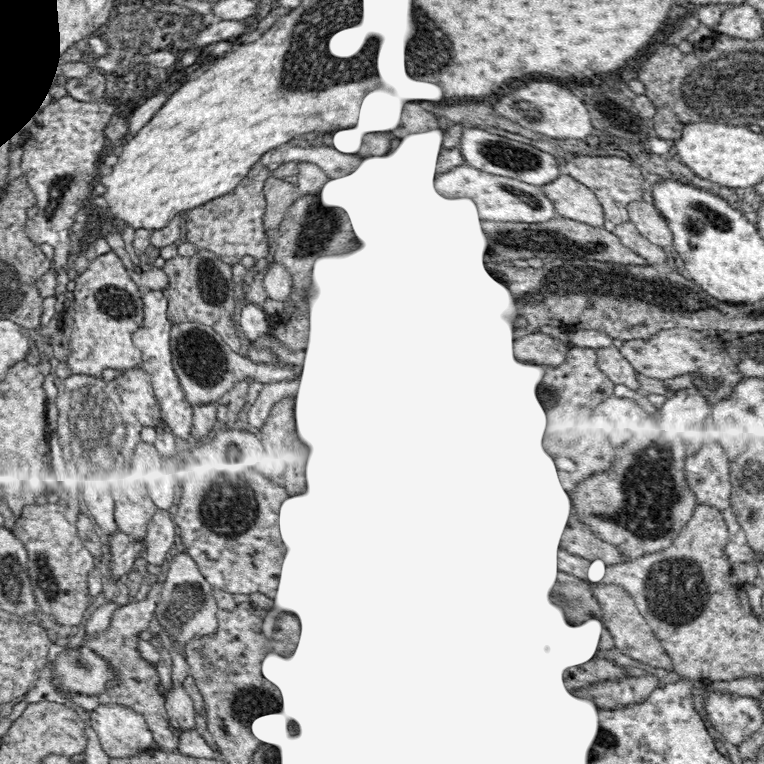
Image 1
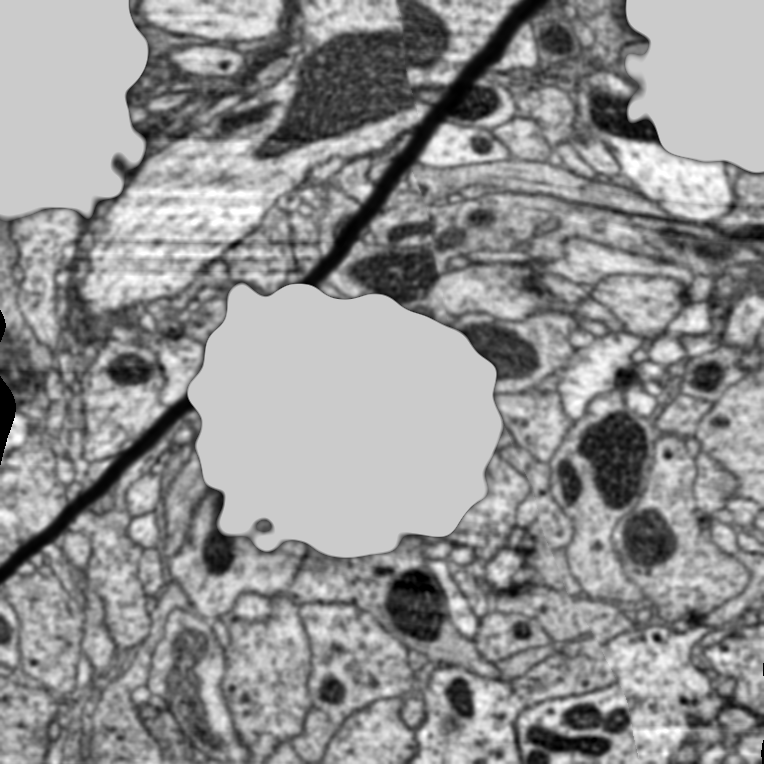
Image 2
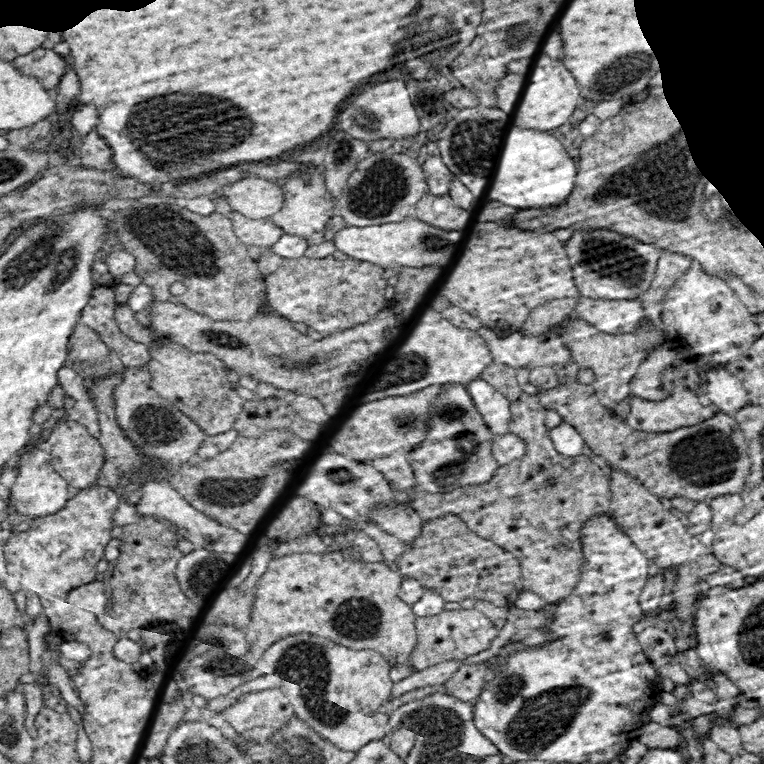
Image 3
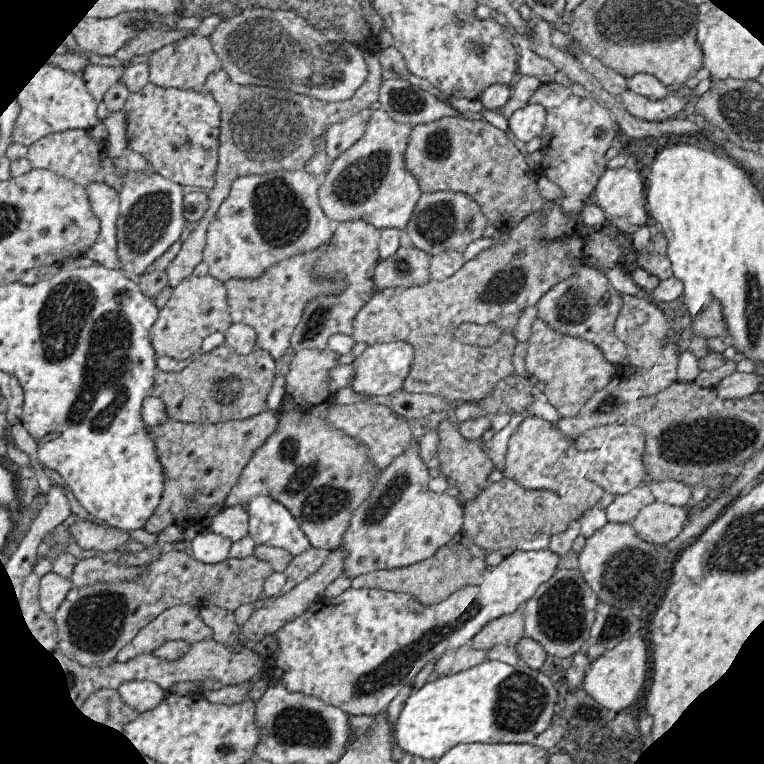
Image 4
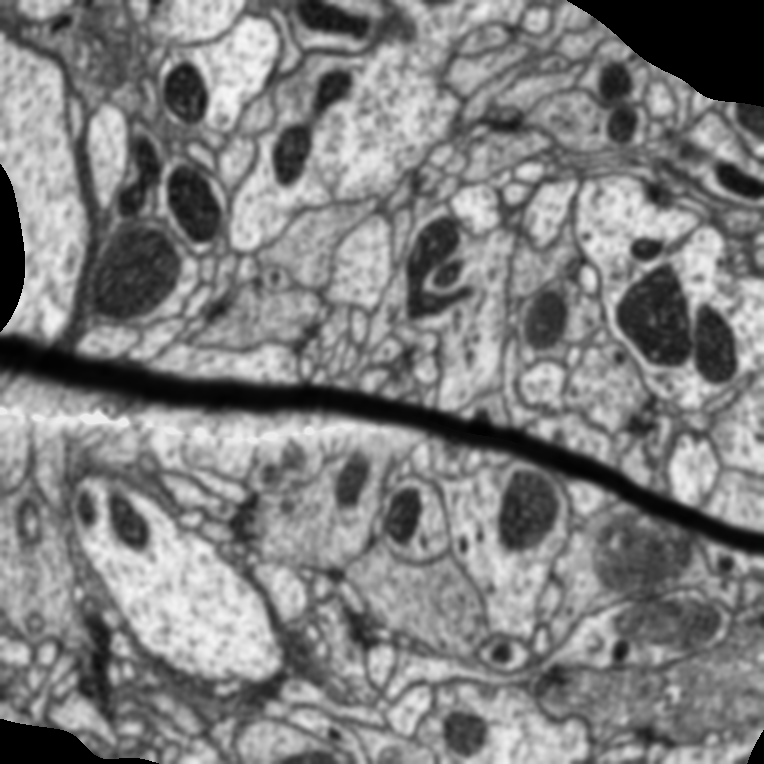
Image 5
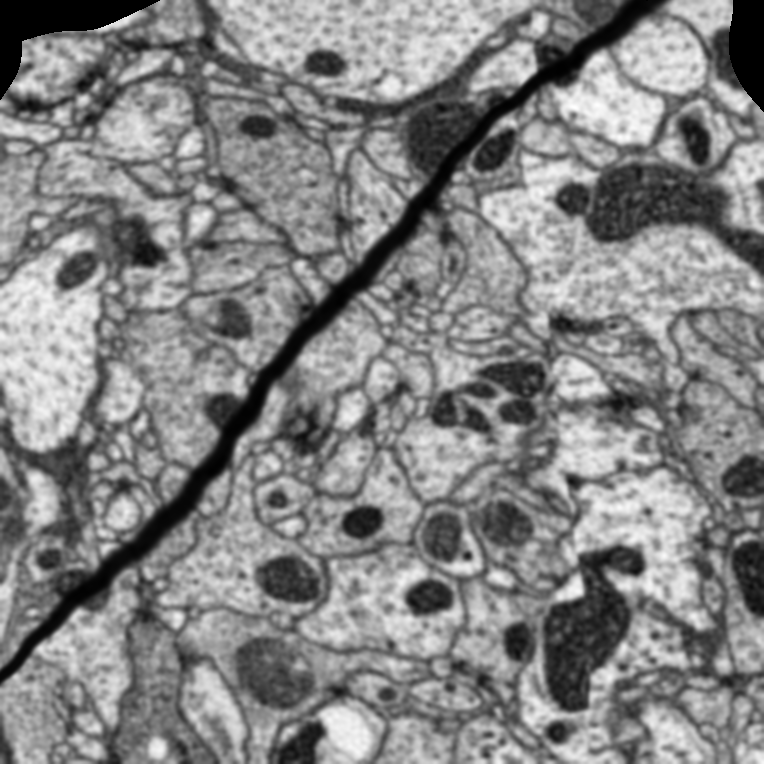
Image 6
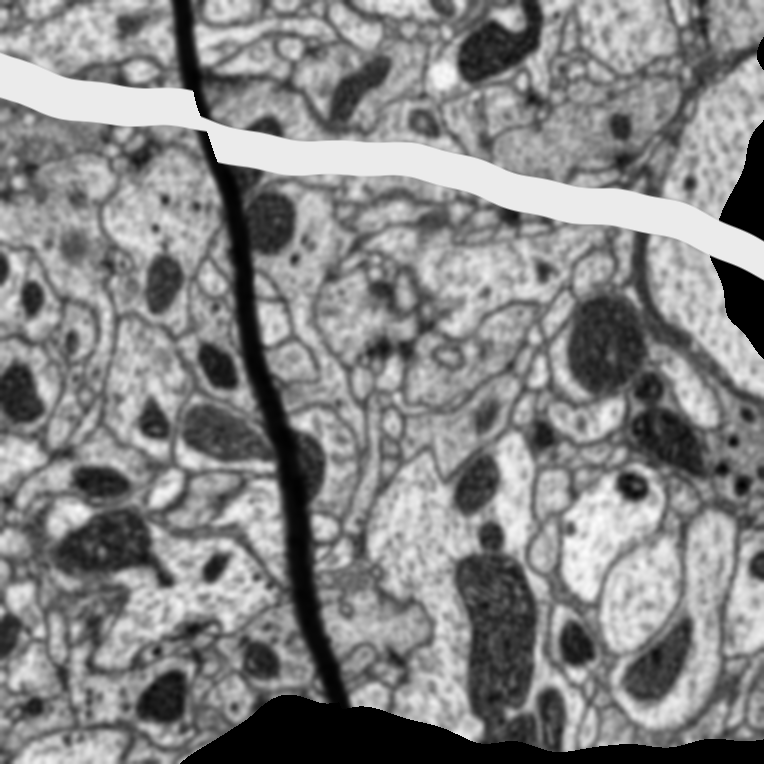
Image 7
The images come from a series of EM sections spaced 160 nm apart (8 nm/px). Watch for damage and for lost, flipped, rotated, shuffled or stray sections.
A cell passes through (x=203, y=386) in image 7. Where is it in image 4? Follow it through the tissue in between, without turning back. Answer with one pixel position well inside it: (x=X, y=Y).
(x=350, y=253)

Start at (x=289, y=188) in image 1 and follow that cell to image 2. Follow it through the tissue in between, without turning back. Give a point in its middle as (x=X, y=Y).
(x=306, y=248)

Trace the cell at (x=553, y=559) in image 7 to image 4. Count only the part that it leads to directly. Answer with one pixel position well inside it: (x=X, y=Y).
(x=461, y=660)

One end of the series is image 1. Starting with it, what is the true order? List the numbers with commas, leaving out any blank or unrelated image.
1, 2, 3, 4, 5, 6, 7

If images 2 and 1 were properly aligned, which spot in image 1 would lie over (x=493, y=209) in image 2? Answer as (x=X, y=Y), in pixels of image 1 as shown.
(x=564, y=273)

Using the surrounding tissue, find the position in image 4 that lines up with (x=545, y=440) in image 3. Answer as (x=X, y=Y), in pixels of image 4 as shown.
(x=230, y=540)

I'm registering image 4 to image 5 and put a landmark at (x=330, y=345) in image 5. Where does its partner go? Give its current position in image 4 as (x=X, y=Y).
(x=466, y=464)

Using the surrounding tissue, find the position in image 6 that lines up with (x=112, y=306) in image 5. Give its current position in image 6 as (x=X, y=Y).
(x=421, y=141)

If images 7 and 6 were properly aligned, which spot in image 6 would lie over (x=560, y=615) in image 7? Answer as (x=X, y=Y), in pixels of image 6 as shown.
(x=660, y=133)

